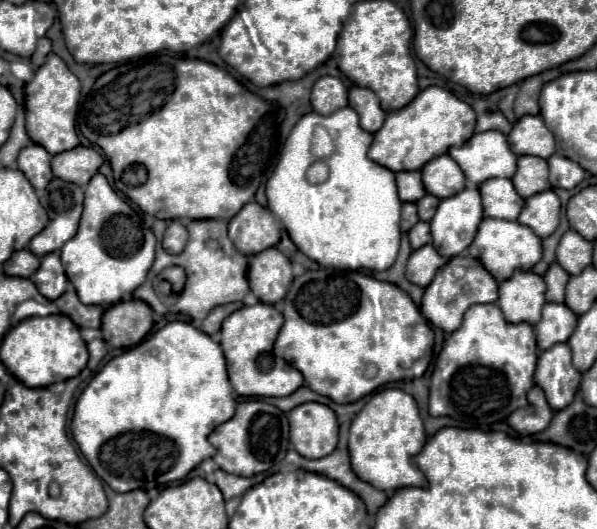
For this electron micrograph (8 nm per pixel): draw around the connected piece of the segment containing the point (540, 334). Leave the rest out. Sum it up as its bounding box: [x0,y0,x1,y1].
[534,304,578,350]

